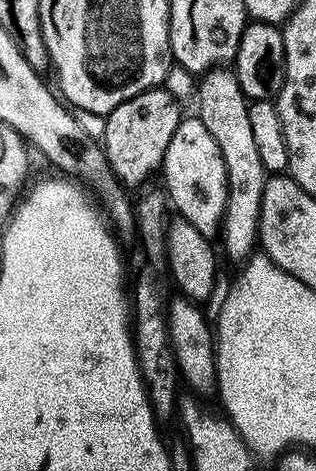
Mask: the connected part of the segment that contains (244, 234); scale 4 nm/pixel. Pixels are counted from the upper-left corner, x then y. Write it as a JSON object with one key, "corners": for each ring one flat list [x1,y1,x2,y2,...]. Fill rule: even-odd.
{"corners":[[226,67,212,68,199,78,196,85,197,116,218,144,227,173,227,205,221,223,220,238,224,251,236,262,243,264,253,254,258,243,262,189,266,172,254,142,248,105,250,100,242,93,236,74]]}

